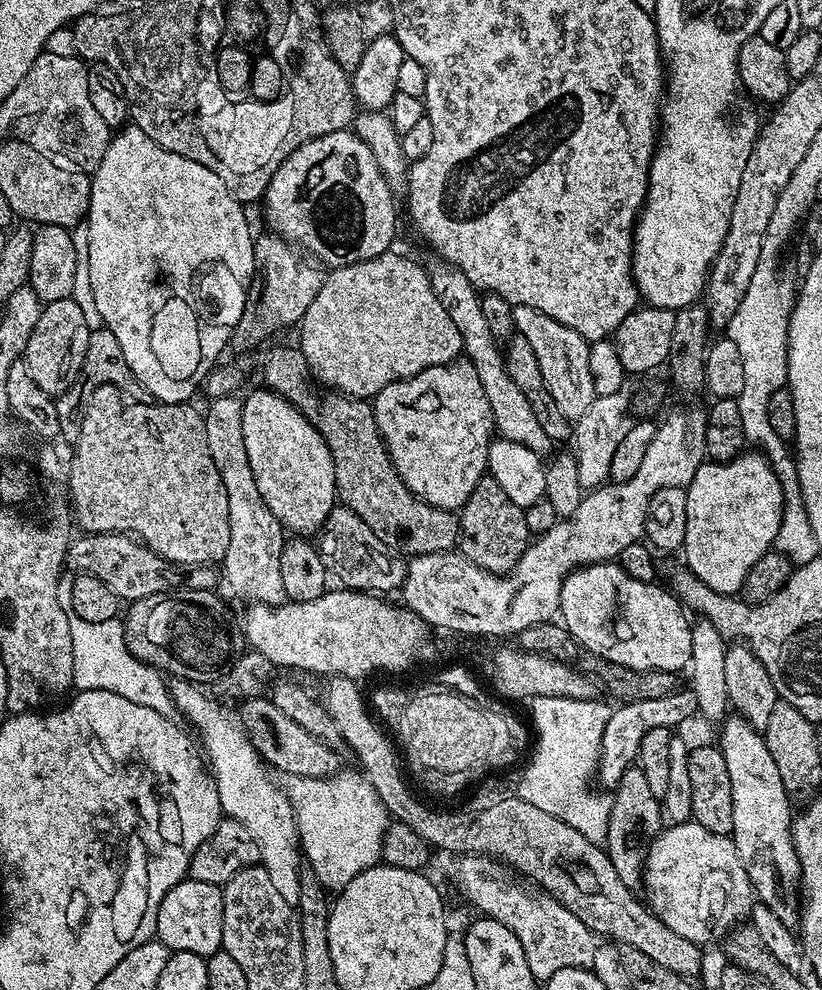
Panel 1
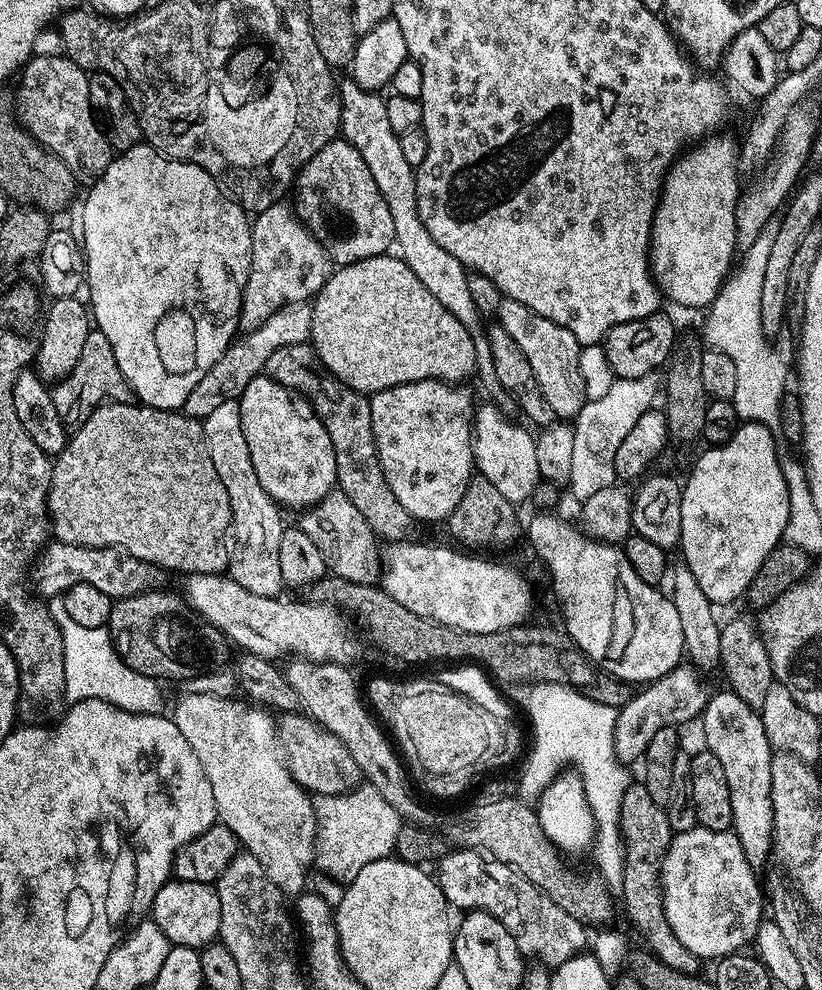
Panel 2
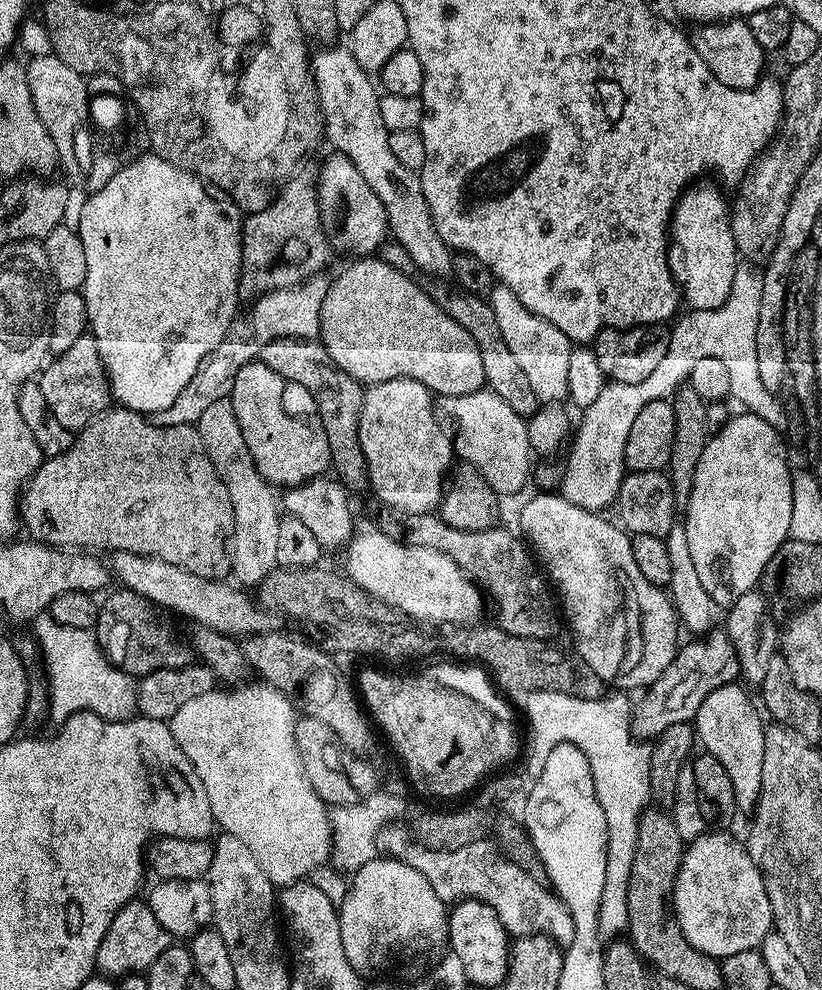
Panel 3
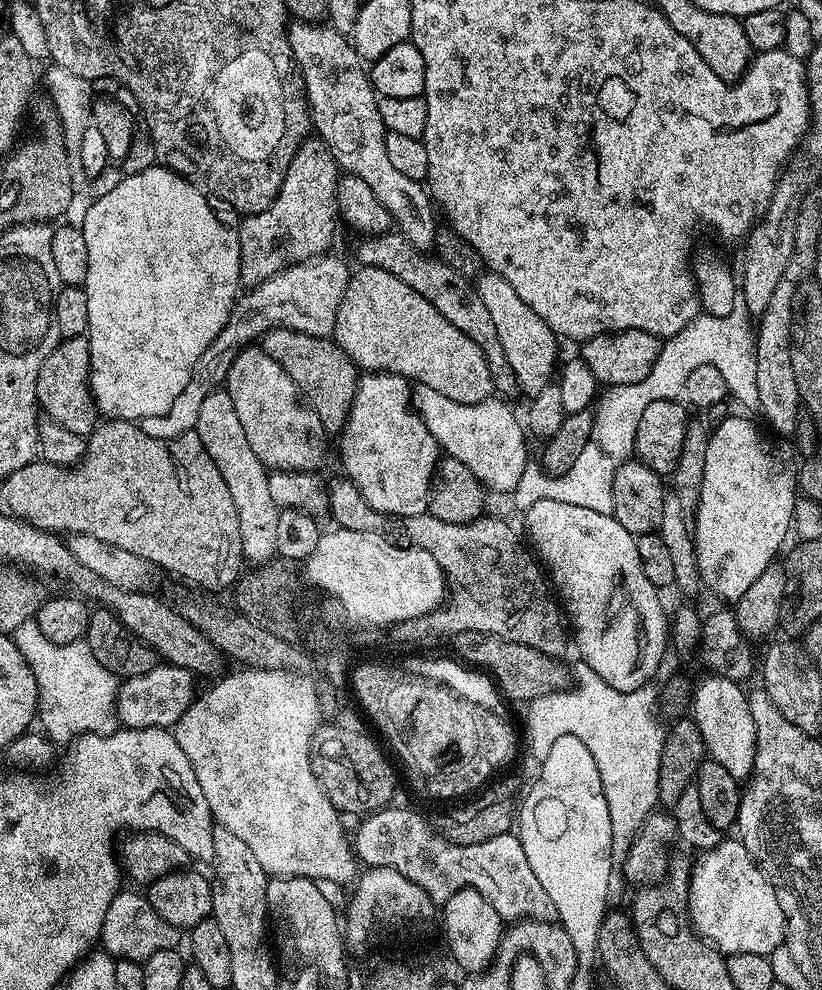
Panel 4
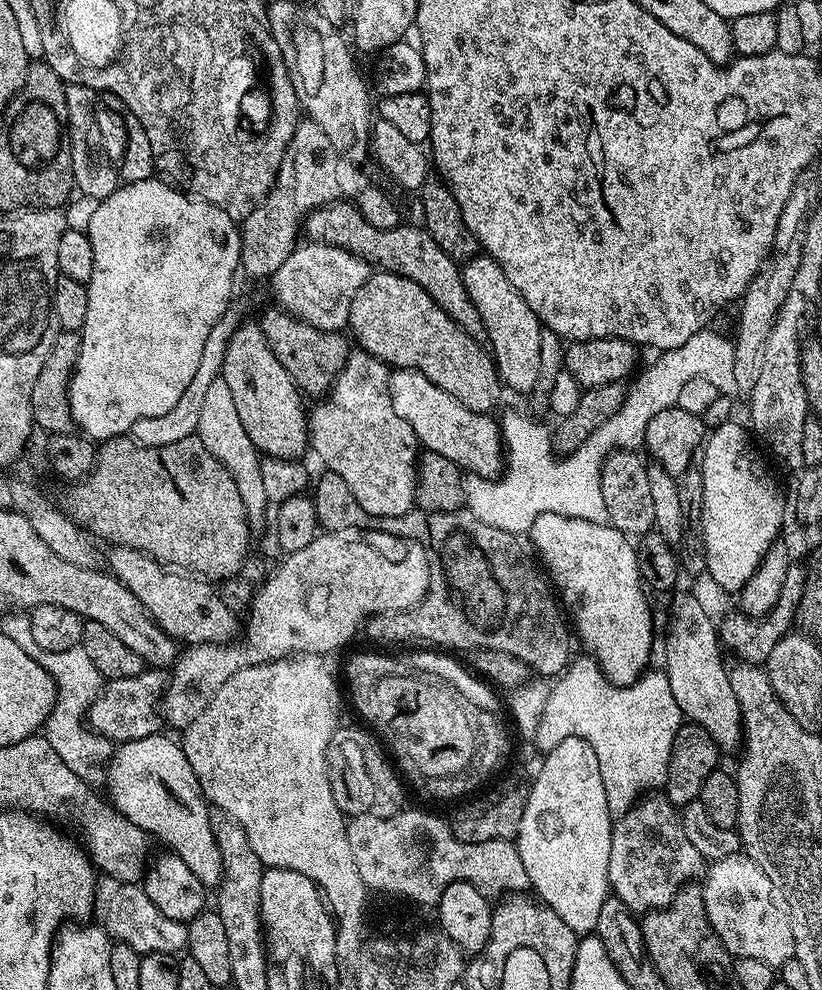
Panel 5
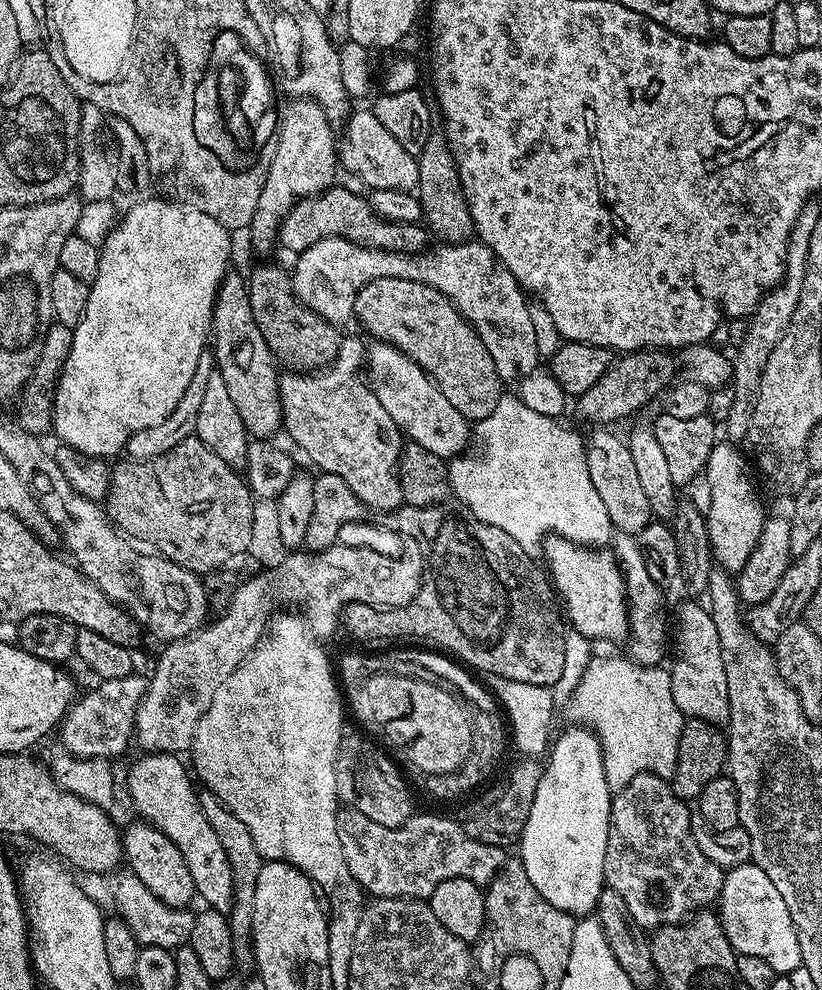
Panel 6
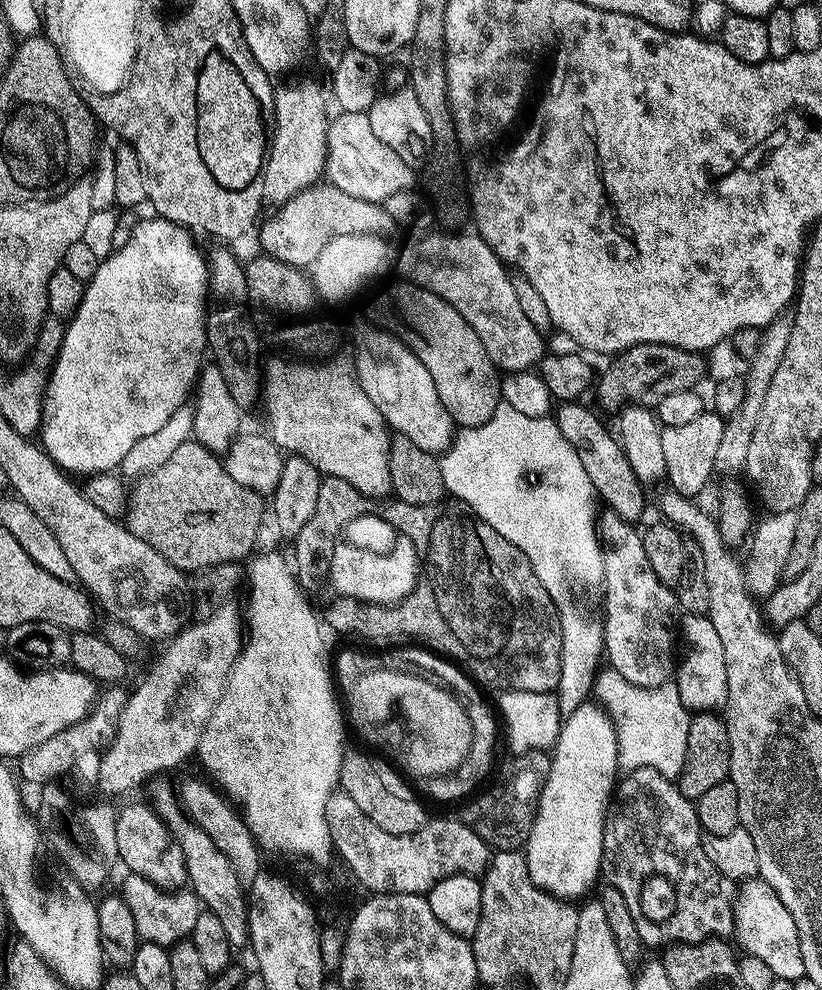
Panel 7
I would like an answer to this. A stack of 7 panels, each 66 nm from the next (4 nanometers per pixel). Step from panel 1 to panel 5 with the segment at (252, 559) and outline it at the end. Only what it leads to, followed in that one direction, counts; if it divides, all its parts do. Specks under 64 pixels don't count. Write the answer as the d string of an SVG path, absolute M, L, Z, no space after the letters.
M223 378L210 382L206 394L202 398L202 410L198 414L198 426L195 435L200 437L202 446L226 466L230 478L234 478L234 486L238 486L238 495L242 498L242 506L246 506L246 518L253 529L264 524L264 515L270 512L270 502L266 498L266 489L262 487L260 470L261 453L257 452L254 442L250 442L250 434L246 434L242 421L238 418L238 409L234 407L234 397L230 394L230 386L226 386Z

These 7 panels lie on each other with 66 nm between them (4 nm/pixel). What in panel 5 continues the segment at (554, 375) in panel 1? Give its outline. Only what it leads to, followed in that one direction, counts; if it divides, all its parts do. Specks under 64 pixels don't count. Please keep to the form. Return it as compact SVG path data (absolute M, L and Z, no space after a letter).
M487 254L476 255L463 265L462 273L466 294L470 294L470 302L474 302L474 306L478 306L478 314L482 314L486 344L496 361L496 373L500 375L503 387L530 393L539 370L540 320L534 310L526 306L522 294L514 290L510 278L506 278L502 266L498 266L494 258Z

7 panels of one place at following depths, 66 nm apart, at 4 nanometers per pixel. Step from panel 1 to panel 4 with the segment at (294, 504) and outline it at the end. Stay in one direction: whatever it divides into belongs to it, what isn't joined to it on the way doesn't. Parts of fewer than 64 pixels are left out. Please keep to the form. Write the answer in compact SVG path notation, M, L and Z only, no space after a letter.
M246 347L240 351L238 358L234 358L228 371L226 391L230 394L230 402L234 402L234 411L242 421L242 431L250 441L250 450L258 454L265 468L277 472L310 472L319 469L326 439L322 422L314 409L308 407L296 391L296 384L290 374L286 374L286 370L282 370L282 366L278 366L278 362L274 362L274 358L270 358L270 354L266 354L263 347Z

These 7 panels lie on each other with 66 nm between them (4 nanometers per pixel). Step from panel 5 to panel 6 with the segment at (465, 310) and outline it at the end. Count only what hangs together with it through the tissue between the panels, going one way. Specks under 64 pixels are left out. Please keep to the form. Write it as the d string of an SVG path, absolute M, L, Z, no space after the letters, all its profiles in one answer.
M333 186L316 196L299 200L289 210L284 221L280 223L278 244L281 249L289 248L292 254L299 254L314 246L314 242L322 242L326 238L342 238L363 248L414 256L429 247L430 233L420 222L407 224L384 220L372 209L371 203L365 197L363 200L358 193L351 192L348 188Z

